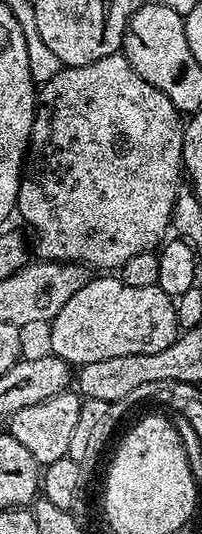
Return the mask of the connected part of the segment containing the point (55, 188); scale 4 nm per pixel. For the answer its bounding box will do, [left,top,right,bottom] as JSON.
[16,52,184,271]

